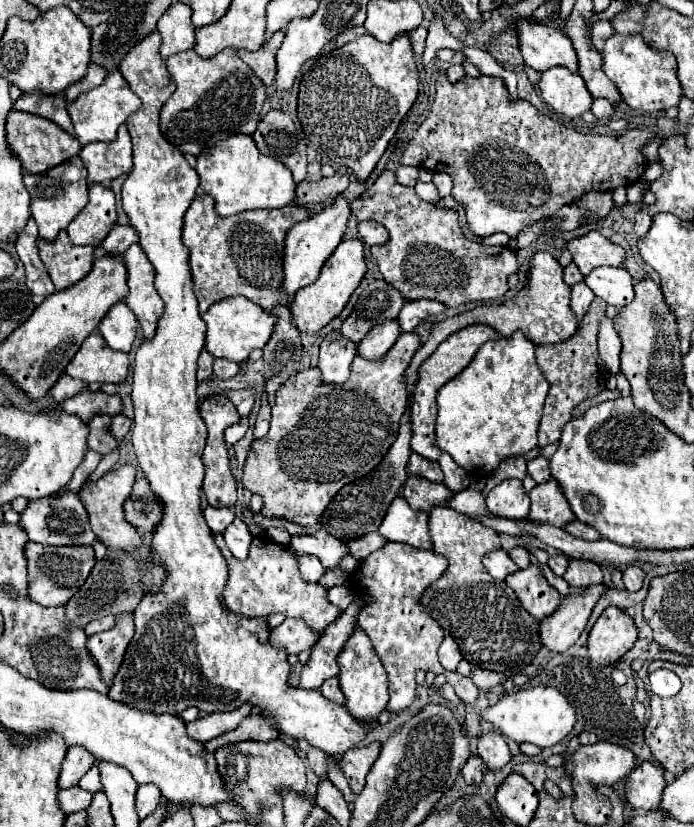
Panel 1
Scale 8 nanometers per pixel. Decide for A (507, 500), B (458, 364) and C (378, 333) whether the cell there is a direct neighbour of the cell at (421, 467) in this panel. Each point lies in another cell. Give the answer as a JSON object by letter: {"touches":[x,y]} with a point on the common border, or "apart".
{"A":"apart","B":{"touches":[423,456]},"C":"apart"}

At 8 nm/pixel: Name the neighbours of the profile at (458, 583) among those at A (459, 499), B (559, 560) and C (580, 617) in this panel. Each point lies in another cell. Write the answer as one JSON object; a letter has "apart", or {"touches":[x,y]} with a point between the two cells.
{"A":{"touches":[459,512]},"B":"apart","C":{"touches":[538,634]}}

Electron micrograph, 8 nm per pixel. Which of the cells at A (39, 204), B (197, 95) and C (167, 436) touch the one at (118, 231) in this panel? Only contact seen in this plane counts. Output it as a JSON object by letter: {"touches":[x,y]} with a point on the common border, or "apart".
{"A":"apart","B":"apart","C":{"touches":[136,231]}}

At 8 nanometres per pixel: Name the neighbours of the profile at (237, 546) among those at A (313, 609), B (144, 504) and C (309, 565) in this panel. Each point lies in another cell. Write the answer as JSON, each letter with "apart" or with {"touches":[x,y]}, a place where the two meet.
{"A":{"touches":[231,551]},"B":"apart","C":"apart"}

